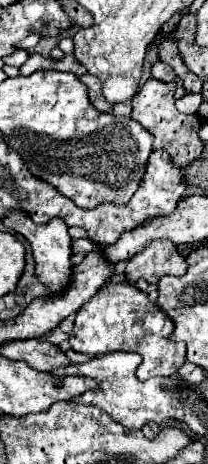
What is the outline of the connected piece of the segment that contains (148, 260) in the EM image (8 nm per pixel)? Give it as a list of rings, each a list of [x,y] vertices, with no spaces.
[[[168,239],[150,243],[144,251],[136,253],[126,261],[126,279],[134,283],[136,279],[146,279],[148,283],[158,283],[164,275],[184,275],[188,269],[186,257]]]

